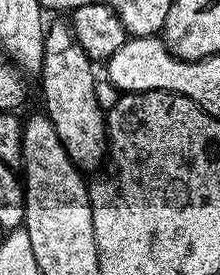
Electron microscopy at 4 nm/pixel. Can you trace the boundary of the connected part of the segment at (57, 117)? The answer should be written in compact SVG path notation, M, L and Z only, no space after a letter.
M67 21L47 27L44 36L44 59L38 75L40 90L44 93L43 113L54 124L58 140L66 148L70 160L81 171L89 172L106 158L106 114L96 99L98 81L92 75L94 62L88 58L78 40L72 35Z

